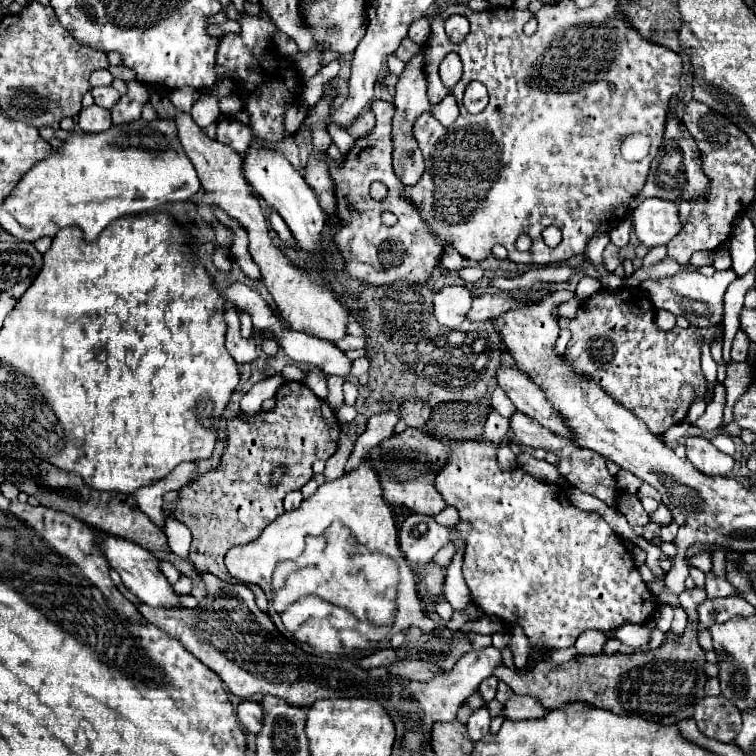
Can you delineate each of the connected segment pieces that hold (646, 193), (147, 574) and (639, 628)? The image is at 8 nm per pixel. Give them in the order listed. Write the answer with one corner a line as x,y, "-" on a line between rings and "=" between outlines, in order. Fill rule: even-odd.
669,115
663,143
659,147
659,153
651,161
647,181
645,181
639,197
635,197
635,203
639,203
643,197
645,199
647,197
659,197
659,199
667,199
667,201
673,201
679,205
681,199
691,201
693,195
703,193
705,189
709,189
709,179
701,171
701,153
693,141
693,137
685,129
685,125
675,115
=
103,537
101,541
101,549
103,553
107,555
107,563
111,569
115,569
123,583
127,585
127,589
137,595
137,599
149,607
165,607
165,609
173,609
173,607
183,607
181,601
177,599
171,583
165,579
165,575
161,575
161,569
159,569
159,559
143,549
141,545
133,543
133,541
127,541
127,539
119,539
119,537
=
623,625
615,631
617,639
635,649
643,649
651,639
651,629
647,625

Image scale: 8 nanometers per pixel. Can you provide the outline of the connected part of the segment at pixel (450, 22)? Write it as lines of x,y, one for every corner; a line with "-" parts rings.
451,15
451,17
447,19
445,33
447,33
449,41
459,43
459,41
463,41
463,39
467,37
467,33
469,33
469,21
467,21
465,17
461,17
461,15

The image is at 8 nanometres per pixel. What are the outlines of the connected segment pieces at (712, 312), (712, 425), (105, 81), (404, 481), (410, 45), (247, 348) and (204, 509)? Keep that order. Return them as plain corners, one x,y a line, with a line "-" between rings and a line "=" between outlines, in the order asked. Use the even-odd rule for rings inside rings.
681,269
673,277
661,277
657,281
655,279
643,281
641,287
651,297
653,305
657,309
667,309
673,315
683,315
695,327
713,327
723,319
723,295
725,295
729,283
735,281
735,279
737,279
737,275
731,269
717,271
713,277
705,277
699,271
-
695,303
699,303
699,305
695,305
=
717,385
715,387
715,399
711,403
707,403
705,415
701,415
697,421
699,429
703,429
703,431
719,429
721,419
723,419
723,407
725,407
725,387
=
97,69
95,73
91,73
91,87
97,87
97,85
111,85
113,81
113,75
109,73
109,69
=
407,429
399,435
393,435
385,441
381,441
377,447
369,449
365,455
365,461
371,463
371,467
377,471
383,499
389,505
405,505
407,509
435,517
445,509
443,497
435,491
433,479
443,467
443,461
447,459
447,445
443,445
437,439
431,439
429,435
421,433
419,429
=
405,38
396,50
395,55
401,61
407,63
419,50
419,45
411,41
411,39
=
233,307
225,311
225,319
229,323
229,331
227,331
227,351
241,365
241,363
251,363
251,361
257,359
257,343
261,341
261,335
251,337
251,339
243,339
241,337
239,317
240,314
=
287,381
279,387
271,411
245,417
243,413
235,415
227,423
221,463
181,487
177,505
171,509
173,517
191,529
191,563
199,571
235,583
225,569
225,553
235,545
257,539
261,531
285,511
283,497
289,491
301,489
313,477
311,463
315,459
327,461
335,453
339,433
341,427
329,403
299,381
-
275,467
285,467
287,473
273,483
271,473

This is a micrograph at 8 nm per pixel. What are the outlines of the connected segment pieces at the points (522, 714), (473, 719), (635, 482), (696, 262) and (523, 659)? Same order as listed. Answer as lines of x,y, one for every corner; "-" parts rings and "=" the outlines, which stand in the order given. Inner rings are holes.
513,695
501,709
501,715
505,719
525,719
525,717
543,717
547,715
547,709
543,709
537,699
533,697
523,697
523,695
=
487,707
475,709
475,713
467,721
467,733
469,733
473,743
481,741
489,733
489,723
491,723
491,717
489,717
=
621,469
621,471
617,473
617,485
619,485
625,493
637,493
637,489
639,489
641,483
643,483
643,481
641,481
639,477
635,477
631,471
=
697,251
695,252
691,259
690,264
695,268
699,269
703,266
712,265
714,262
715,253
710,251
=
511,633
508,647
512,652
515,667
517,669
524,669
528,661
529,638
524,634

